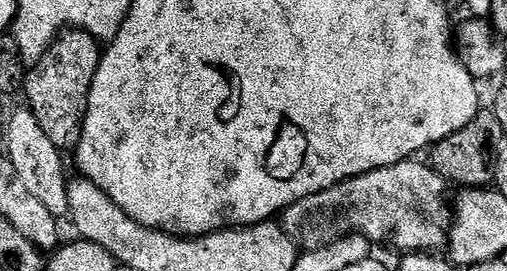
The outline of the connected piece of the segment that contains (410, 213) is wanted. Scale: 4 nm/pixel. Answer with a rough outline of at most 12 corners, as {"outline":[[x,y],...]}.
{"outline":[[398,162],[282,211],[304,251],[358,236],[400,252],[448,241],[448,183]]}

